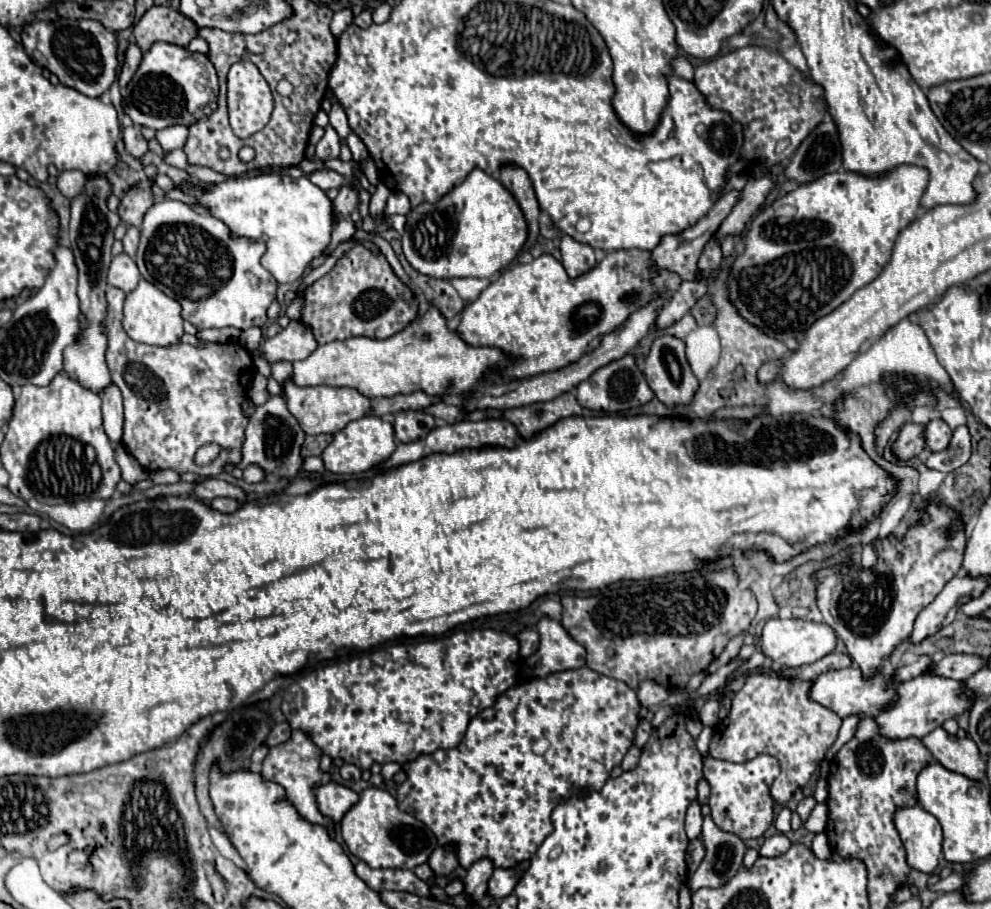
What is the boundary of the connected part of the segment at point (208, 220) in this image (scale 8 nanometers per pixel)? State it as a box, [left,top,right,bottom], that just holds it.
[136,201,276,331]

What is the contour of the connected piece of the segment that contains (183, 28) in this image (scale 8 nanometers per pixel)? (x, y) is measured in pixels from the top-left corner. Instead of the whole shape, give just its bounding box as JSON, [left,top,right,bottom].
[134,5,198,53]

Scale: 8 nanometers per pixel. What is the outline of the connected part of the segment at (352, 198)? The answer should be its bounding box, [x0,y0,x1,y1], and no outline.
[334,185,358,219]

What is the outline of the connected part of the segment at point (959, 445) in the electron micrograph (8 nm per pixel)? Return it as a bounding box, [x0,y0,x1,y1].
[926,427,970,473]

